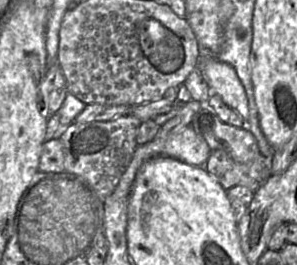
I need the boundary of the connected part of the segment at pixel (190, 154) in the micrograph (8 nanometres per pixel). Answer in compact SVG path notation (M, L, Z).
M190 125L185 126L166 139L155 139L145 146L138 146L113 193L117 197L129 197L138 169L151 157L166 155L190 165L206 166L211 152L206 140Z

